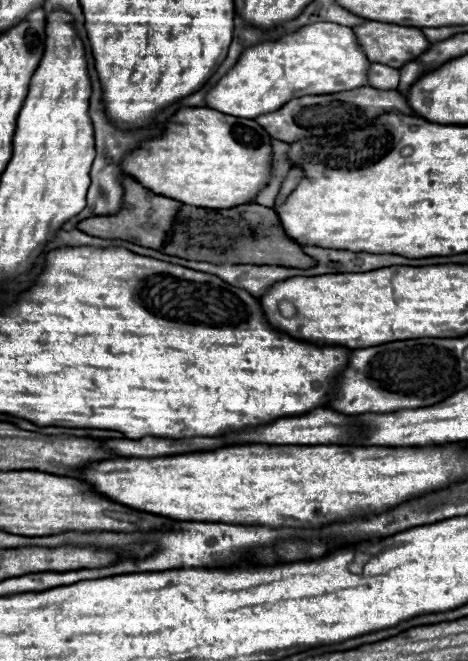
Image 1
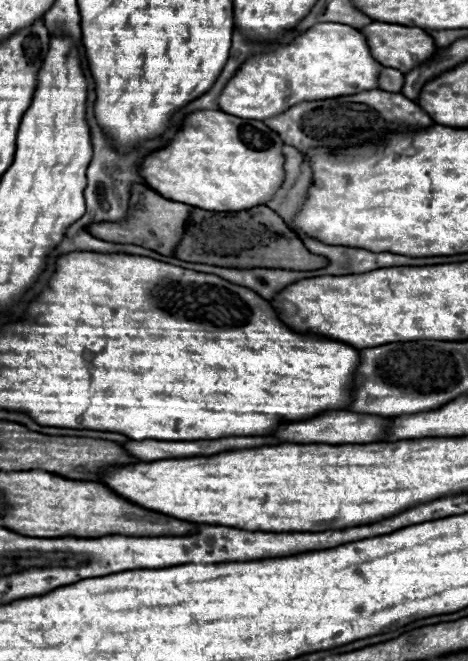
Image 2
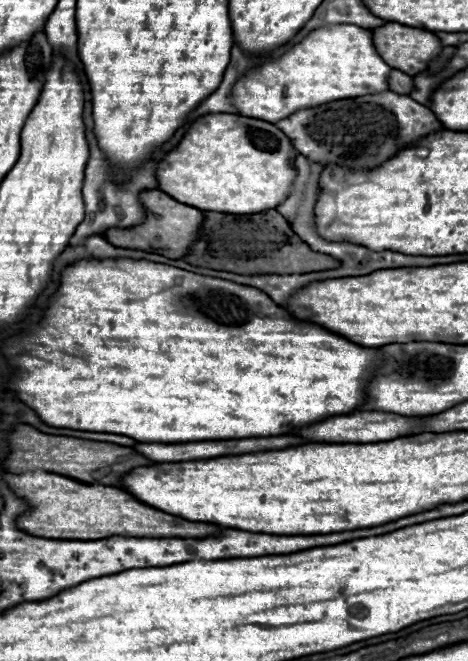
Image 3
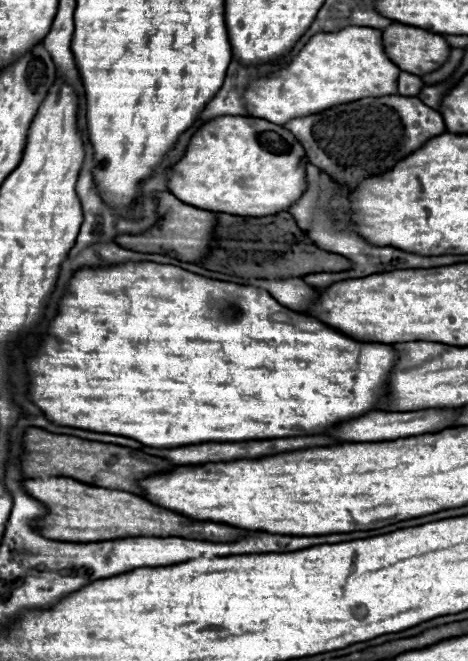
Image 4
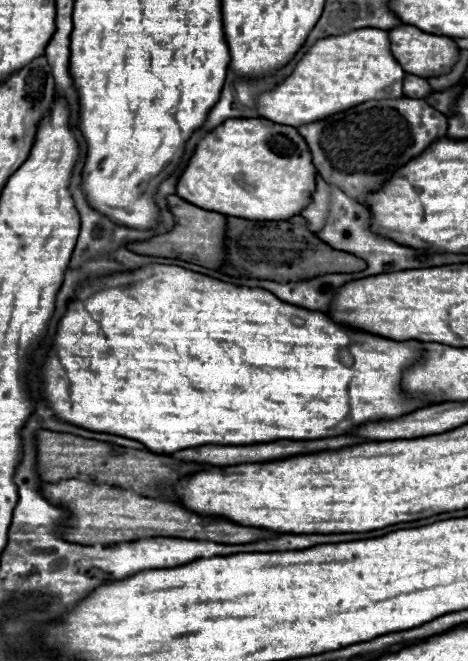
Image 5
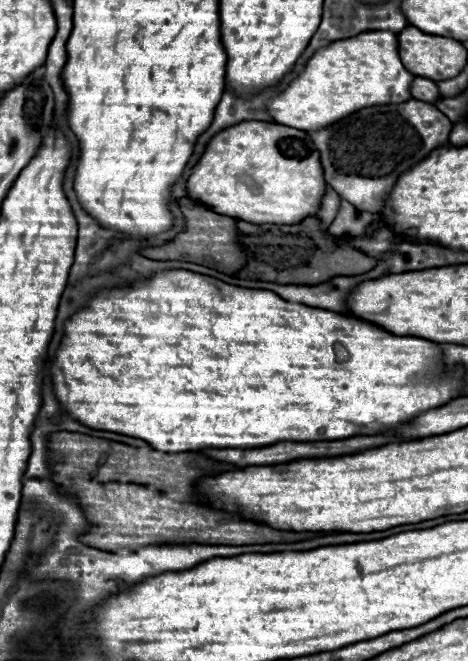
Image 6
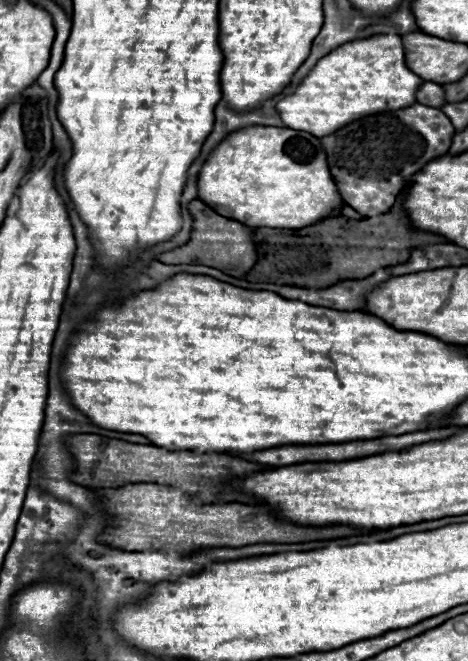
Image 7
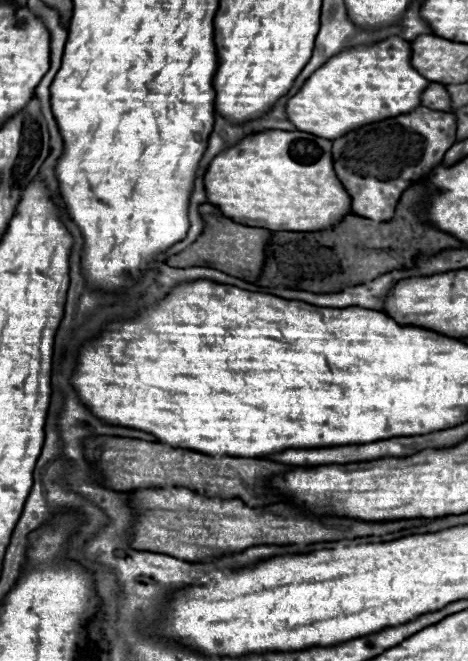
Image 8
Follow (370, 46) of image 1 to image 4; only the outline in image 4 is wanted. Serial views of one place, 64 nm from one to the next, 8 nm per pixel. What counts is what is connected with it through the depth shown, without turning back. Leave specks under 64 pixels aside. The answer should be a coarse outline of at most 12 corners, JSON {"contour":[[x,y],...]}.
{"contour":[[392,24],[384,52],[404,72],[424,76],[450,56],[440,34]]}

